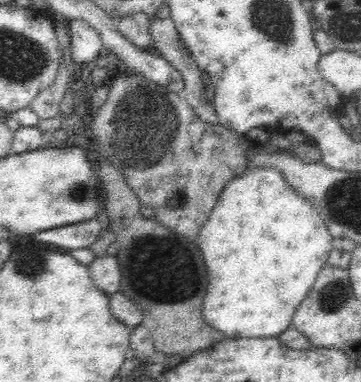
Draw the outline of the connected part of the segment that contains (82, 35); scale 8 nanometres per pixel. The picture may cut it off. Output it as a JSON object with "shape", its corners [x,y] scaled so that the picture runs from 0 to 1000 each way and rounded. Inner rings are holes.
{"shape":[[[224,50],[199,52],[191,134],[199,162],[222,175],[263,168],[288,134],[277,94],[247,60]]]}

